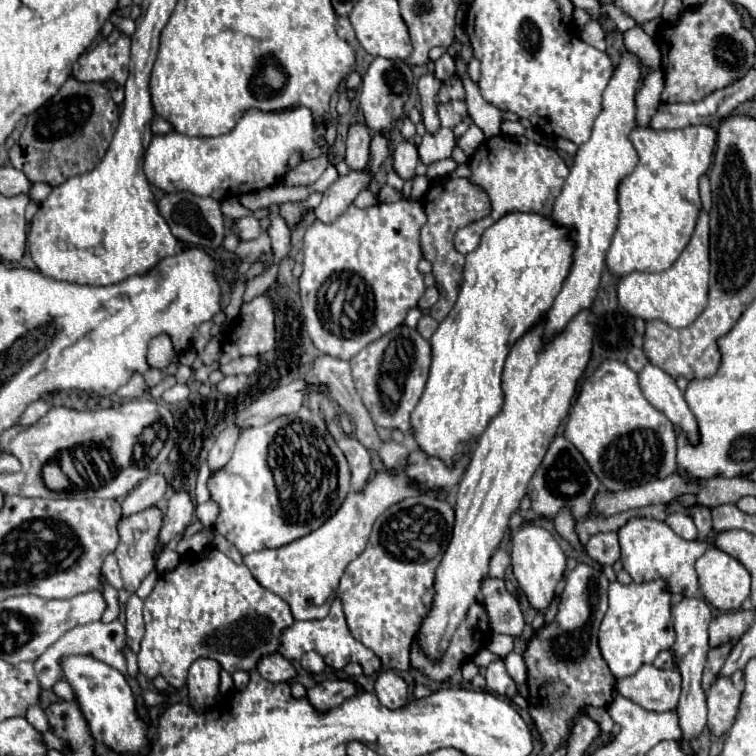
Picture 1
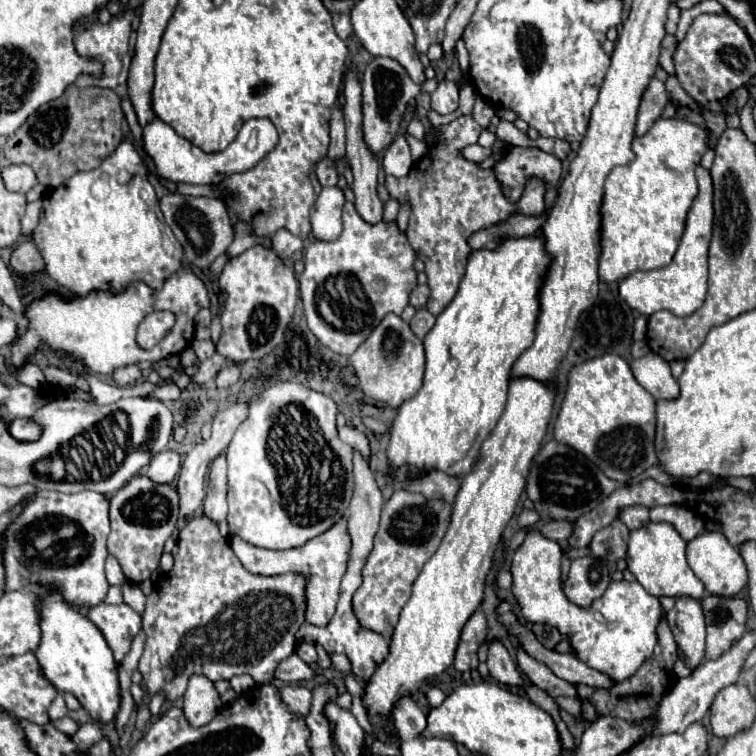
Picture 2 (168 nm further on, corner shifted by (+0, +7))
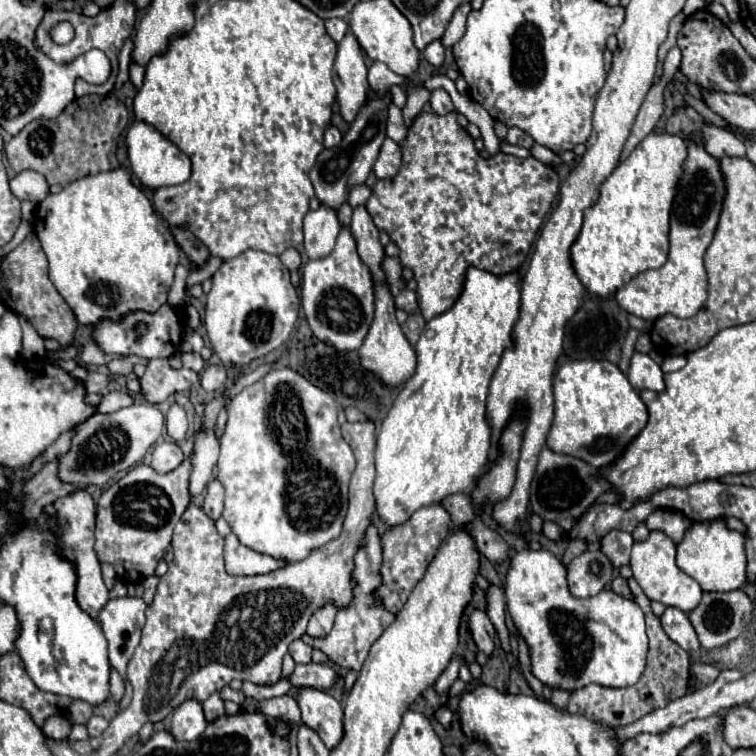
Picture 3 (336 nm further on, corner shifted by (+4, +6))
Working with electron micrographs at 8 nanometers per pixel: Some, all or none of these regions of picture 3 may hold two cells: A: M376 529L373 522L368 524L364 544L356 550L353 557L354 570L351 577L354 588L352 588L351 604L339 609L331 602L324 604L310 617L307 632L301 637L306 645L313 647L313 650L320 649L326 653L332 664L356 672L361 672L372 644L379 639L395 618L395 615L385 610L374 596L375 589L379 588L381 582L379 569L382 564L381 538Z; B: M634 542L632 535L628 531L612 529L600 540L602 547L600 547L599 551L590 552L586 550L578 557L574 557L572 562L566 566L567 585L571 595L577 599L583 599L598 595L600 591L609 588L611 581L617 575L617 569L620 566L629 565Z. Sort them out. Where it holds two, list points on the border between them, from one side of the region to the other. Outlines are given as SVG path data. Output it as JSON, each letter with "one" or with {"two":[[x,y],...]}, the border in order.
{"A":{"two":[[338,609],[331,628],[325,634],[316,637],[306,632]]},"B":{"two":[[599,549],[609,560],[616,570]]}}

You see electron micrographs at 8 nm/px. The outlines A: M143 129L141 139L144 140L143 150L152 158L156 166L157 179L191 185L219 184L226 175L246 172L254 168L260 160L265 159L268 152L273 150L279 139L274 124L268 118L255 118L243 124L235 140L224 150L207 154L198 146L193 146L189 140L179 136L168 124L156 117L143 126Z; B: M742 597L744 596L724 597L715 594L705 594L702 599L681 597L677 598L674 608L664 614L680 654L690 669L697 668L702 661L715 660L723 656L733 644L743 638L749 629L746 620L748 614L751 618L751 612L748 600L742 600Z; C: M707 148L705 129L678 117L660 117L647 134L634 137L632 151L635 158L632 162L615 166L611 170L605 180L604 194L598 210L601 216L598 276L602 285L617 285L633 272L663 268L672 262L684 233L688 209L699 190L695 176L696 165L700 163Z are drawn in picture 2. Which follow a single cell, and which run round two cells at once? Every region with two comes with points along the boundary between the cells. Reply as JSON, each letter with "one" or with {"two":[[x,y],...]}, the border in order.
{"A":"one","B":{"two":[[700,599],[706,631],[704,640],[705,660]]},"C":"one"}

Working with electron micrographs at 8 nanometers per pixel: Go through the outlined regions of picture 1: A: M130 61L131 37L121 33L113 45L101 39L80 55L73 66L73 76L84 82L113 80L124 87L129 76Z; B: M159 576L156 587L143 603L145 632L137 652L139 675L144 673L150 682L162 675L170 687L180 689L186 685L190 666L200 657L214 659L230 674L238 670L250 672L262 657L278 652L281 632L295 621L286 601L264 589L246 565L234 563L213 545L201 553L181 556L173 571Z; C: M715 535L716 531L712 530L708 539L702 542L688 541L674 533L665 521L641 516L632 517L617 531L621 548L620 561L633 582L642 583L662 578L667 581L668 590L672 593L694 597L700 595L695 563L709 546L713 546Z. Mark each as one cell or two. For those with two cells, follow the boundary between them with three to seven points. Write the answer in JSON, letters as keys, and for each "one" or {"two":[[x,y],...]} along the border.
{"A":"one","B":"one","C":"one"}

